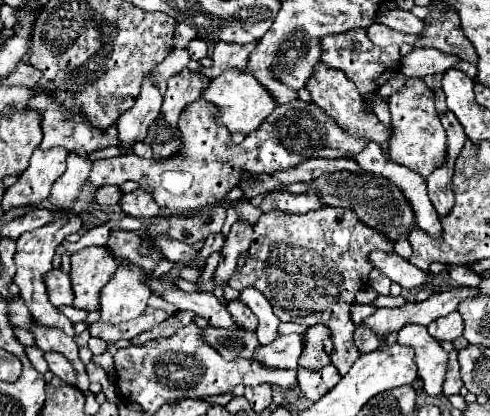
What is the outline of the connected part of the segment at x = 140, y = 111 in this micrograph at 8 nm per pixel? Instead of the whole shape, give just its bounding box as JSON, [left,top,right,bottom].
[116,77,162,151]

